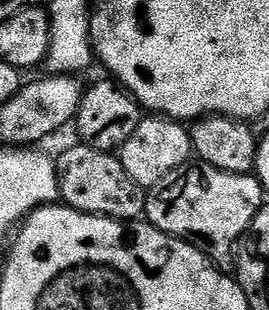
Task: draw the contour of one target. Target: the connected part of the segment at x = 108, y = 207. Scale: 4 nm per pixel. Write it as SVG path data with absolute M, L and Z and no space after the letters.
M77 142L76 147L68 147L55 156L58 189L63 206L72 207L87 215L101 215L107 219L121 219L124 223L139 220L145 214L148 196L145 188L130 178L130 173L122 169L119 154L99 151Z

